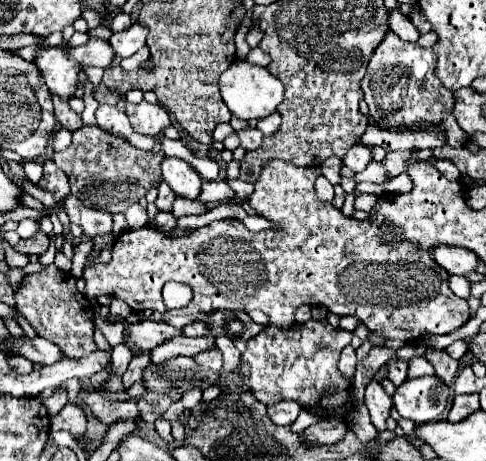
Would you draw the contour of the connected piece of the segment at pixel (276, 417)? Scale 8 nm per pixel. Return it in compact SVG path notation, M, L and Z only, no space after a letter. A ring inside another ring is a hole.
M281 400L279 404L273 404L273 406L267 408L269 418L271 418L275 424L279 424L279 426L283 426L283 424L293 424L301 410L303 410L303 406L301 406L301 404L295 404L293 400L291 400L291 402L289 402L289 400Z

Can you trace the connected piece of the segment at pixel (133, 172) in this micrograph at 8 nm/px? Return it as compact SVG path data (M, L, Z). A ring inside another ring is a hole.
M83 126L73 132L73 142L67 150L55 152L53 162L69 176L71 194L77 196L87 208L117 214L125 212L151 188L161 184L163 158L163 152L139 150L129 140L113 136L99 126Z

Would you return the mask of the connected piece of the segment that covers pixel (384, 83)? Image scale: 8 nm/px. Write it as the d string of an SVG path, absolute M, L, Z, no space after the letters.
M393 32L385 34L385 38L375 48L369 60L367 74L361 82L369 114L379 124L379 128L383 130L413 128L423 120L439 124L441 114L445 110L449 112L453 110L453 92L439 82L433 70L435 70L435 52L431 48L419 48L415 44L407 44Z

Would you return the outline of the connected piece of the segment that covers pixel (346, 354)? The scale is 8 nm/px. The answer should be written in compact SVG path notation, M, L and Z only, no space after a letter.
M347 346L347 348L341 352L341 358L339 358L339 372L343 374L343 378L353 380L353 374L355 374L355 364L357 364L357 358L355 358L355 348L353 348L353 346Z

